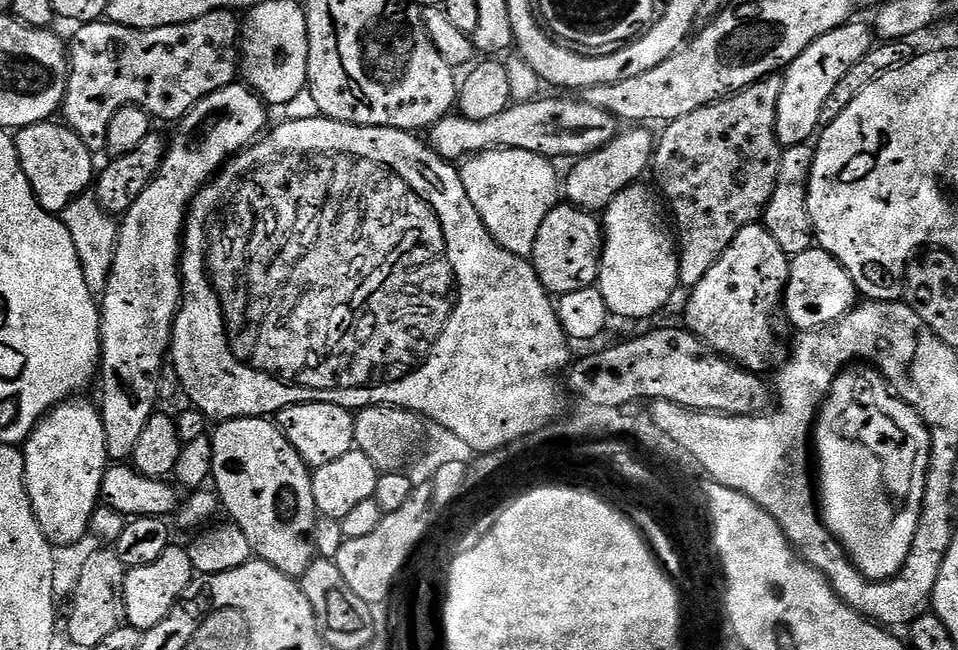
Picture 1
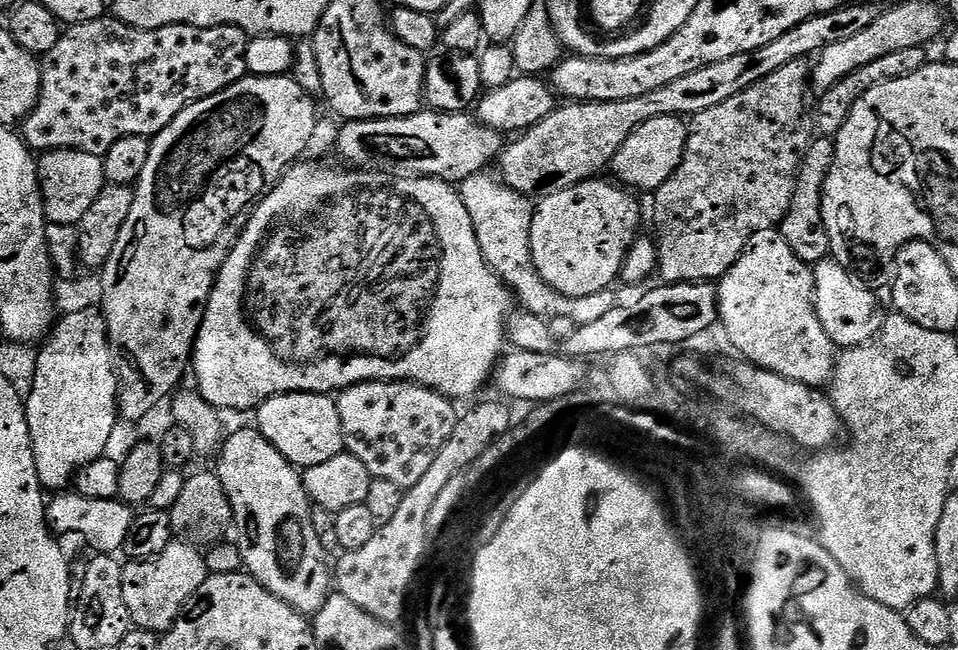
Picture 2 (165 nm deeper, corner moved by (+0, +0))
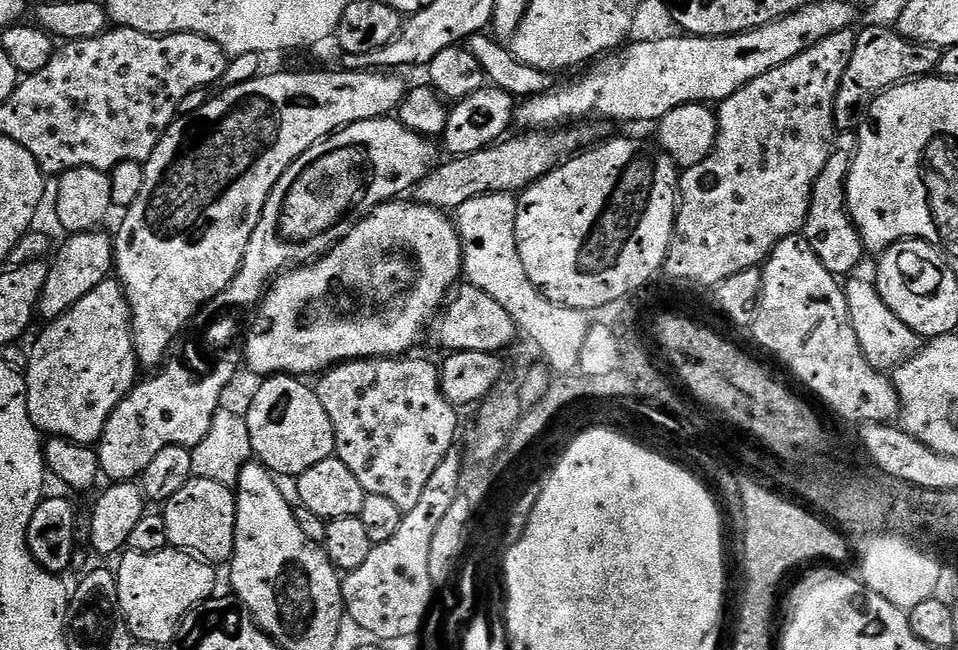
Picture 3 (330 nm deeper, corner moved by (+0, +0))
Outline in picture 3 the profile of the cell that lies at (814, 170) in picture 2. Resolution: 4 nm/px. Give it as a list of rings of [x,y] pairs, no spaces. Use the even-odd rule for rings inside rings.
[[[840,132],[837,135],[830,158],[826,158],[826,166],[822,166],[818,182],[814,182],[810,210],[802,229],[804,240],[810,242],[810,250],[818,254],[818,262],[822,262],[822,266],[838,278],[851,277],[859,269],[856,267],[866,259],[864,243],[848,213],[848,171],[852,155],[856,153],[856,138],[856,132]]]

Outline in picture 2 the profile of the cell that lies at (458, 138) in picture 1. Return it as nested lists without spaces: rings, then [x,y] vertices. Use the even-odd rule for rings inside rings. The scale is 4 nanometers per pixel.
[[[421,110],[413,114],[413,116],[399,116],[393,120],[354,120],[343,125],[344,129],[340,132],[340,137],[336,140],[336,148],[340,151],[340,156],[344,160],[349,160],[349,165],[352,166],[372,166],[375,160],[380,160],[385,156],[388,160],[400,160],[400,164],[405,168],[405,173],[411,174],[413,177],[419,178],[422,176],[434,176],[437,180],[446,180],[449,182],[459,182],[470,178],[471,176],[481,175],[485,171],[484,168],[488,163],[495,161],[499,157],[500,153],[504,151],[506,147],[506,140],[501,133],[497,132],[496,129],[488,127],[487,124],[481,124],[476,119],[475,115],[469,114],[468,112],[433,112],[431,110]]]

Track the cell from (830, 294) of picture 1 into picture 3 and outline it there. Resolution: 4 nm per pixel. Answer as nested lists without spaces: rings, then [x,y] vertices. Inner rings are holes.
[[[860,274],[853,275],[844,284],[846,306],[850,310],[850,326],[854,326],[854,334],[858,338],[858,346],[862,346],[862,354],[866,354],[866,362],[885,374],[891,373],[900,364],[904,364],[922,347],[922,337],[910,330],[886,302],[882,302],[882,294],[878,294],[875,283],[871,279],[863,280]]]

